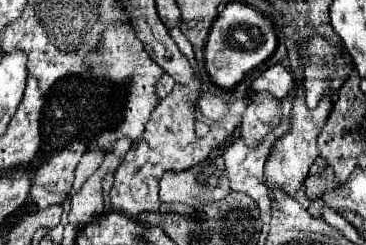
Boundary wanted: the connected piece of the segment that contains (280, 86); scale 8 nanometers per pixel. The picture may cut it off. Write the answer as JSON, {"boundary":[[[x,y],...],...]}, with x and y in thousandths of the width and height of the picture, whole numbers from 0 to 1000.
{"boundary":[[[757,257],[746,273],[735,273],[730,290],[719,290],[691,339],[686,355],[697,371],[724,371],[724,380],[740,380],[751,388],[757,404],[773,404],[795,380],[806,347],[806,314],[801,298],[773,265],[773,257]]]}

